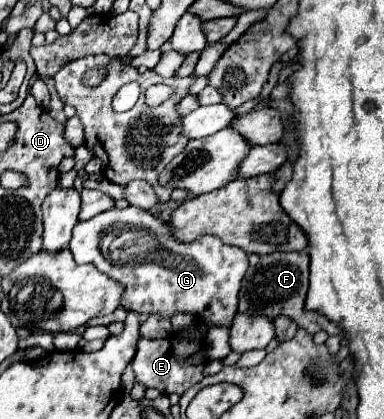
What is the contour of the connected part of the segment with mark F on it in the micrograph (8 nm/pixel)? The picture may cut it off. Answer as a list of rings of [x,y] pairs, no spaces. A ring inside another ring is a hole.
[[[273,252],[259,258],[257,266],[251,266],[243,278],[241,290],[239,290],[239,312],[249,316],[265,316],[273,320],[277,314],[287,316],[295,320],[297,328],[307,330],[309,334],[317,334],[319,330],[325,330],[329,336],[341,334],[339,326],[329,322],[325,316],[317,312],[309,312],[303,308],[305,294],[309,288],[309,256],[307,252]]]

